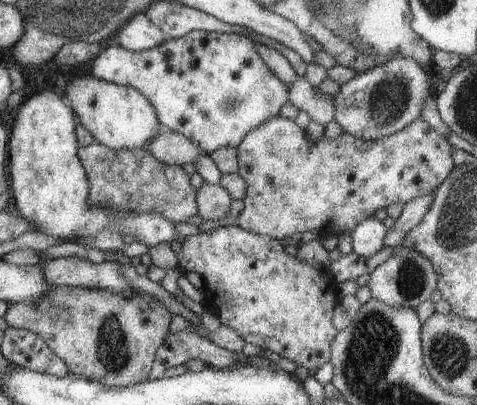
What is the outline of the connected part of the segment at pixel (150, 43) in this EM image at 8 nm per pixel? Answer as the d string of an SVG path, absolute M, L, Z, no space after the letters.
M145 13L134 15L128 23L124 24L113 36L114 44L131 51L144 51L157 47L169 36L162 32L158 25L148 20Z

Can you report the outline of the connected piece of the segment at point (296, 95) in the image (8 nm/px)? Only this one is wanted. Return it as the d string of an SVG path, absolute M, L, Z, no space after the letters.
M303 77L289 86L289 100L299 112L306 112L311 120L326 127L334 120L334 102L331 96L326 96L319 87L315 87Z

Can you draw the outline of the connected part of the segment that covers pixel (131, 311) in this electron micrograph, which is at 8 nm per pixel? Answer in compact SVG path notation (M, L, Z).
M49 286L49 292L34 304L9 305L6 322L14 328L25 328L40 335L46 346L60 357L72 374L100 381L111 387L129 387L149 379L156 362L157 352L165 343L170 324L170 310L157 297L148 293L122 296L122 292L110 292L104 288L80 288L80 286Z

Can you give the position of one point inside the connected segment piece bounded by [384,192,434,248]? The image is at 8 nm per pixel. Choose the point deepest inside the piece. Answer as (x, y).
(413, 212)

